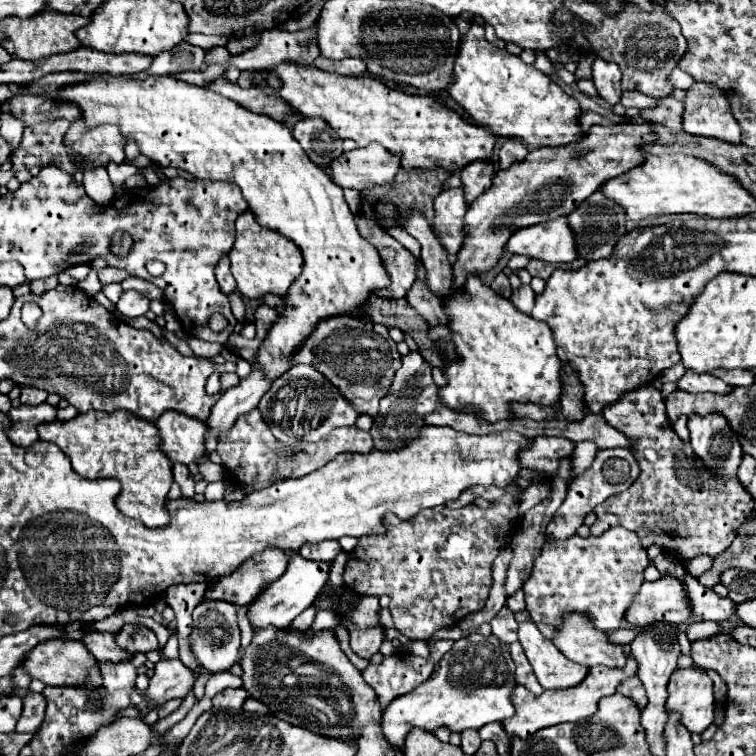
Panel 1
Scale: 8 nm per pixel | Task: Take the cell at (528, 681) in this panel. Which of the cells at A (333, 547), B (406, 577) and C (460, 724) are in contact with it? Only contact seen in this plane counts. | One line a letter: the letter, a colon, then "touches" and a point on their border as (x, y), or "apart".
A: apart
B: apart
C: touches (514, 664)

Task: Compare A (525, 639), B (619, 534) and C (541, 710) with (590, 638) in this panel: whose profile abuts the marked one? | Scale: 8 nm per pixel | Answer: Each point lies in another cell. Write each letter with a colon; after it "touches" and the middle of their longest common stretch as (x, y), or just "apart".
A: touches (567, 656)
B: touches (586, 620)
C: touches (611, 666)

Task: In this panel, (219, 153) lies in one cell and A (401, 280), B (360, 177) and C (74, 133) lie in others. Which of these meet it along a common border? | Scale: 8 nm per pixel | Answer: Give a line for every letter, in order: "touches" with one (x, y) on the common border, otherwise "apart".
A: touches (384, 270)
B: touches (335, 182)
C: touches (120, 133)

